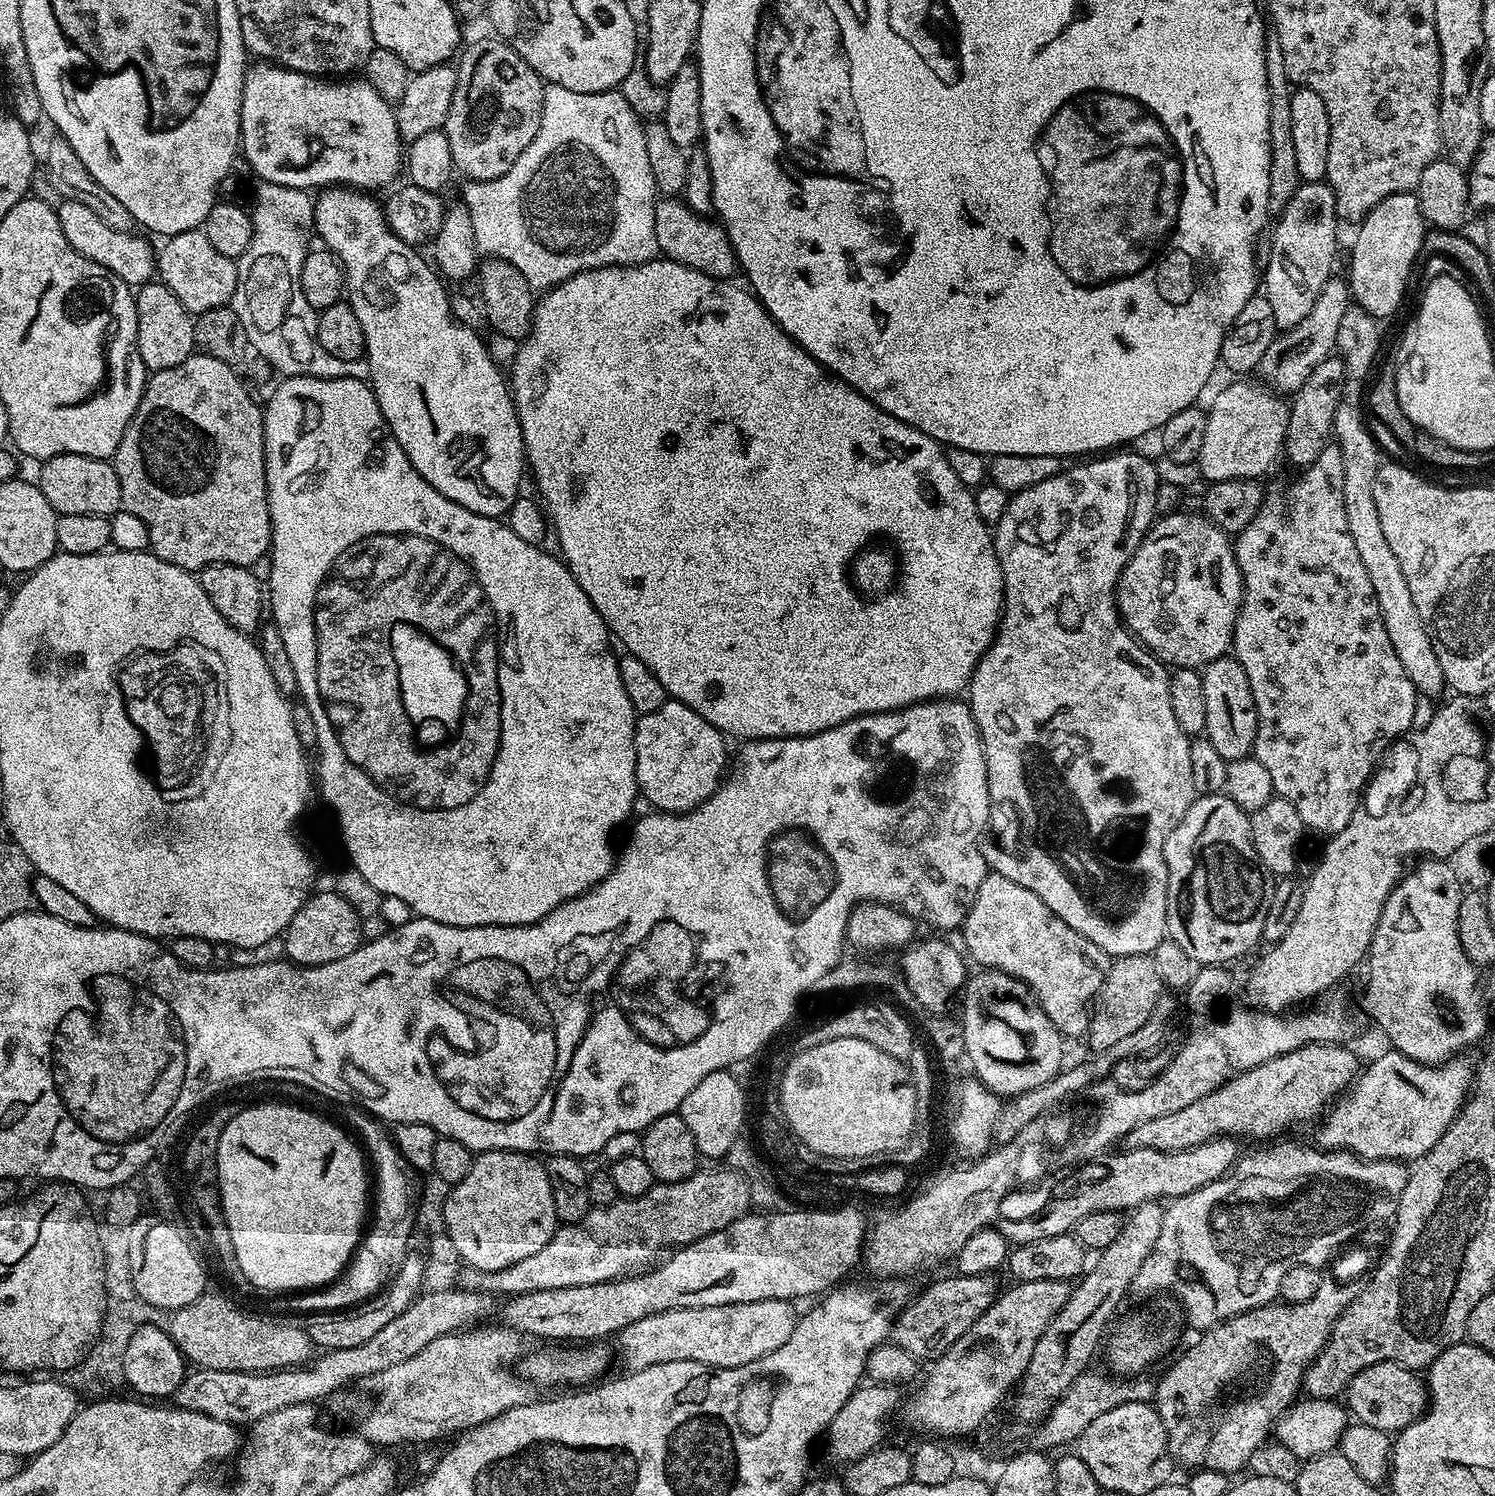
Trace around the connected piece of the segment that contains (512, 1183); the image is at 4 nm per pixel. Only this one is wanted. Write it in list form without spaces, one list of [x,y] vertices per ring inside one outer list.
[[[481,1152],[473,1159],[470,1174],[449,1191],[444,1207],[444,1227],[450,1242],[454,1242],[454,1250],[458,1250],[467,1267],[483,1272],[502,1270],[514,1266],[514,1262],[522,1262],[522,1258],[530,1258],[530,1254],[538,1254],[538,1250],[550,1242],[558,1227],[554,1194],[547,1167],[536,1160],[539,1159],[527,1152]]]

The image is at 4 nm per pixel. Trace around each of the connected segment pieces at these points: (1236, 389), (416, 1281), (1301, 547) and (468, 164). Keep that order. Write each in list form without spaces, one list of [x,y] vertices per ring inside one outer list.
[[[1237,380],[1207,407],[1206,432],[1198,457],[1205,481],[1259,479],[1281,455],[1291,409],[1275,391],[1256,384]]]
[[[409,1254],[399,1268],[399,1275],[389,1283],[388,1287],[378,1295],[367,1300],[365,1304],[357,1304],[354,1308],[339,1308],[336,1312],[314,1312],[307,1317],[306,1327],[308,1336],[317,1349],[333,1352],[334,1350],[350,1350],[350,1346],[362,1346],[362,1342],[370,1342],[374,1334],[402,1314],[417,1296],[421,1295],[424,1287],[423,1255]]]
[[[1329,446],[1318,454],[1318,458],[1308,468],[1299,473],[1300,476],[1288,488],[1284,500],[1280,496],[1265,495],[1264,505],[1260,507],[1250,526],[1243,528],[1234,540],[1234,563],[1240,567],[1244,579],[1244,601],[1240,603],[1240,613],[1236,619],[1236,629],[1232,635],[1231,651],[1236,660],[1246,670],[1246,678],[1250,678],[1250,690],[1254,694],[1254,706],[1258,726],[1252,752],[1262,766],[1270,774],[1270,782],[1274,782],[1274,793],[1279,799],[1290,802],[1294,810],[1298,810],[1298,818],[1302,818],[1305,829],[1325,832],[1325,837],[1337,836],[1354,818],[1361,807],[1362,793],[1369,780],[1372,779],[1378,761],[1389,747],[1401,739],[1404,731],[1412,728],[1414,706],[1418,695],[1416,688],[1406,678],[1406,670],[1402,670],[1402,662],[1398,662],[1398,654],[1394,654],[1394,646],[1390,646],[1390,637],[1386,635],[1386,626],[1382,626],[1382,614],[1378,610],[1378,598],[1374,594],[1374,586],[1370,586],[1370,578],[1366,574],[1366,566],[1362,558],[1358,558],[1358,550],[1354,547],[1354,538],[1350,530],[1346,530],[1346,506],[1342,506],[1342,454],[1340,449]]]
[[[499,38],[476,40],[463,49],[456,68],[454,102],[443,131],[450,138],[450,154],[454,154],[454,169],[469,181],[502,178],[518,154],[534,142],[544,109],[545,81]]]

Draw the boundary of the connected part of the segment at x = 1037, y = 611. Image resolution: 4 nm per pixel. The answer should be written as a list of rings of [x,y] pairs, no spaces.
[[[1132,450],[1101,455],[1093,459],[1096,460],[1093,464],[1080,464],[1077,468],[1076,465],[1070,466],[1054,478],[1046,478],[1046,482],[1038,482],[1038,486],[1030,486],[1009,499],[1002,522],[994,526],[996,553],[1004,579],[1004,610],[992,645],[986,654],[982,654],[966,689],[967,703],[984,743],[988,775],[990,831],[982,844],[985,862],[991,871],[1002,874],[1002,878],[1010,878],[1010,882],[1018,882],[1018,886],[1026,886],[1026,890],[1038,894],[1038,898],[1042,898],[1042,902],[1046,902],[1046,906],[1050,906],[1066,926],[1090,938],[1094,946],[1112,958],[1149,955],[1158,942],[1166,939],[1168,867],[1164,857],[1164,839],[1172,833],[1176,821],[1186,814],[1198,795],[1194,773],[1190,770],[1190,738],[1178,726],[1174,710],[1170,707],[1169,669],[1124,627],[1120,611],[1116,608],[1116,584],[1122,570],[1157,519],[1156,491],[1161,481],[1151,459],[1148,461],[1146,457],[1128,451]]]

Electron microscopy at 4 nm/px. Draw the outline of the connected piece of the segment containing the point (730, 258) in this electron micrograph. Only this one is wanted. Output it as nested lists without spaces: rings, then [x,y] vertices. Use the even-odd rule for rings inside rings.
[[[677,197],[659,199],[655,208],[655,237],[661,255],[680,265],[690,266],[700,273],[716,279],[731,279],[737,275],[739,264],[723,225],[692,212],[687,204]]]

